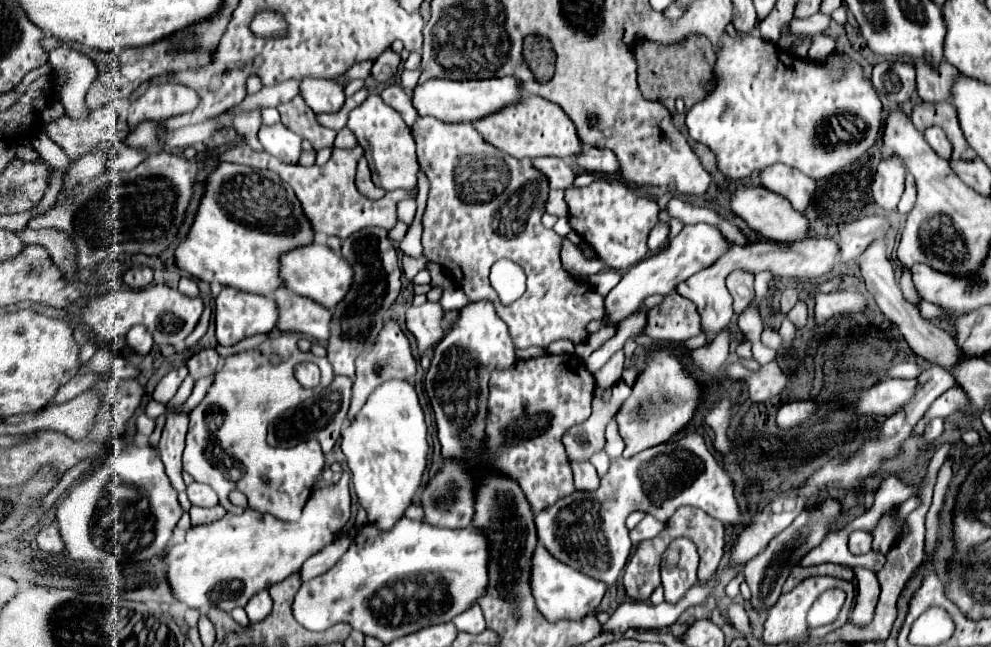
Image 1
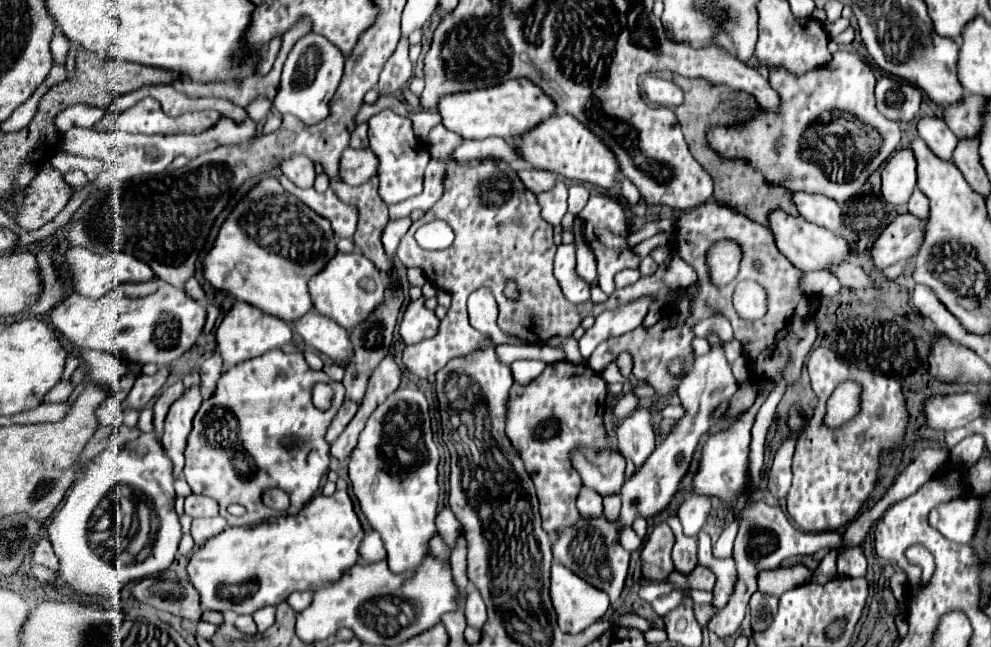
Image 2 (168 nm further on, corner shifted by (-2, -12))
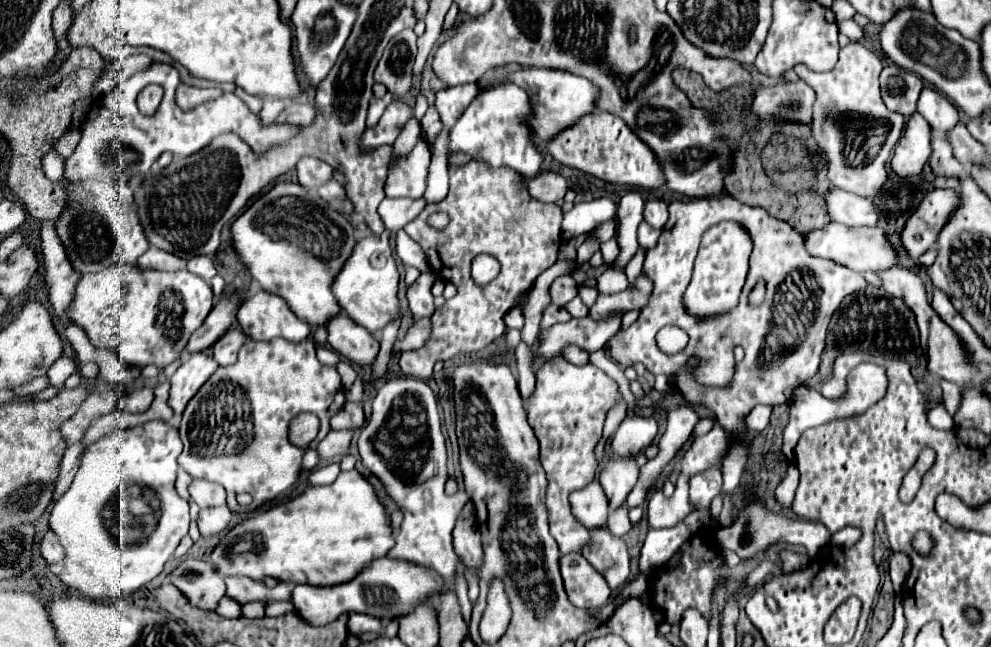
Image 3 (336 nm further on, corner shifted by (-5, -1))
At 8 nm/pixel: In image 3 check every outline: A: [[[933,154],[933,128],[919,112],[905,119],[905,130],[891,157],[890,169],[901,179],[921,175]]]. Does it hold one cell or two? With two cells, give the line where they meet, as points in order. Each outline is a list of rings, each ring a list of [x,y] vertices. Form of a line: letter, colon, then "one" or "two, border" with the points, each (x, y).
A: one

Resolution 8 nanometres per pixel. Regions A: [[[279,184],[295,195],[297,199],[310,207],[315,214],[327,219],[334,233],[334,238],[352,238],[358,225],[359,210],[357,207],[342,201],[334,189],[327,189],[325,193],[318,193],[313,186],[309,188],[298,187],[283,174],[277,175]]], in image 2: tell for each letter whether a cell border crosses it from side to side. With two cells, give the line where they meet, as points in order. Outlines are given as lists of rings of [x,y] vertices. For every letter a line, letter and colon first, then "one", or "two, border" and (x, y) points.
A: one

